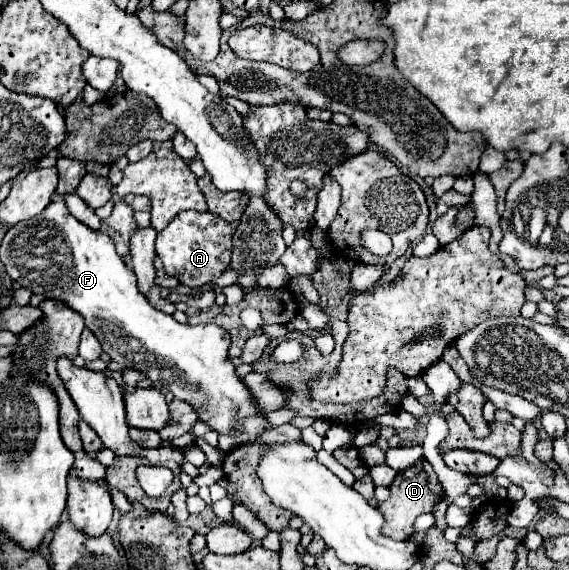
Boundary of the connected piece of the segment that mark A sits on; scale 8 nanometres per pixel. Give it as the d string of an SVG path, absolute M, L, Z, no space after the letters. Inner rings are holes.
M186 210L174 216L156 238L156 254L162 260L164 272L180 284L198 288L226 272L232 256L232 226L214 212Z

